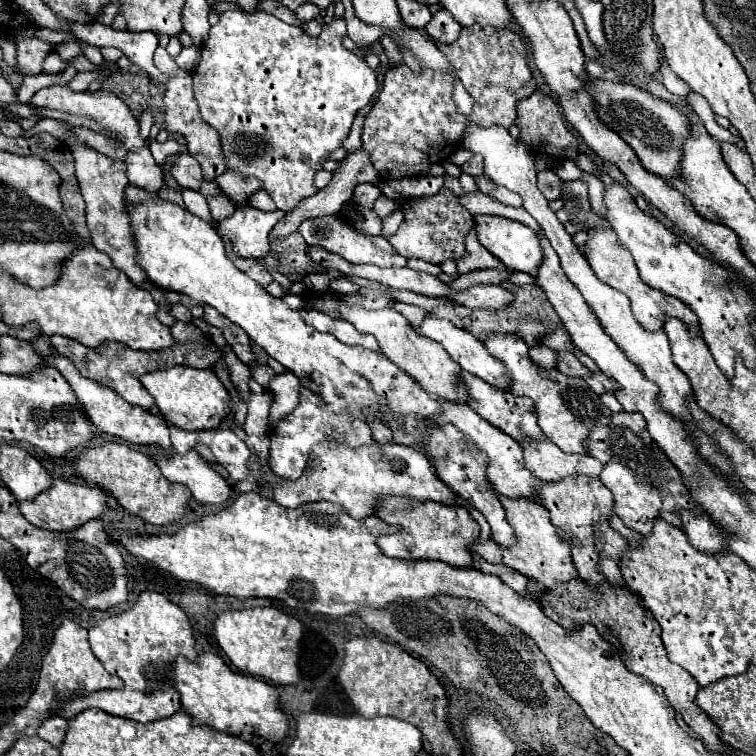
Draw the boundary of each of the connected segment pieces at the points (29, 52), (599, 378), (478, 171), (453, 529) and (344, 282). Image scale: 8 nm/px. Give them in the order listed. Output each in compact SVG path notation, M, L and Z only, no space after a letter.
M23 39L17 43L17 69L23 75L39 75L43 73L43 61L53 51L53 47L47 41L41 39Z
M591 373L589 377L585 377L585 381L587 381L587 385L589 385L597 395L619 391L619 389L617 389L619 385L617 385L611 377L607 377L607 375L603 375L603 373Z
M473 157L469 163L465 163L463 167L461 167L465 173L469 173L469 175L473 175L473 177L477 177L477 175L483 175L483 157Z
M385 497L377 507L377 517L381 517L387 523L397 523L403 527L393 535L381 535L377 539L377 545L385 555L399 557L399 559L413 559L413 561L437 559L459 569L473 567L471 545L479 539L479 525L465 507L459 505L447 507L431 501L405 507L403 497Z
M344 278L332 279L330 281L330 290L338 293L353 293L358 291L359 286Z

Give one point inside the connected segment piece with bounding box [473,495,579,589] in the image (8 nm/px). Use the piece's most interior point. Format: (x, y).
(540, 553)

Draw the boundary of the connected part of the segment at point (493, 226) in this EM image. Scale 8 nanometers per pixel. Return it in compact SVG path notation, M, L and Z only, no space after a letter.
M475 215L475 225L473 225L479 243L491 251L507 269L511 271L523 271L529 275L537 275L537 265L541 265L541 257L543 251L539 247L539 237L533 229L529 229L527 225L519 223L519 221L511 221L505 217L497 217L497 215Z

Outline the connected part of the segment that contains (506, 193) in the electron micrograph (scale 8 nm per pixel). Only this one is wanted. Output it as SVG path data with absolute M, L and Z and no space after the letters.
M497 187L495 193L491 193L491 197L505 203L505 205L511 205L511 207L521 207L523 205L523 199L517 193L513 193L513 191L505 189L505 187Z

